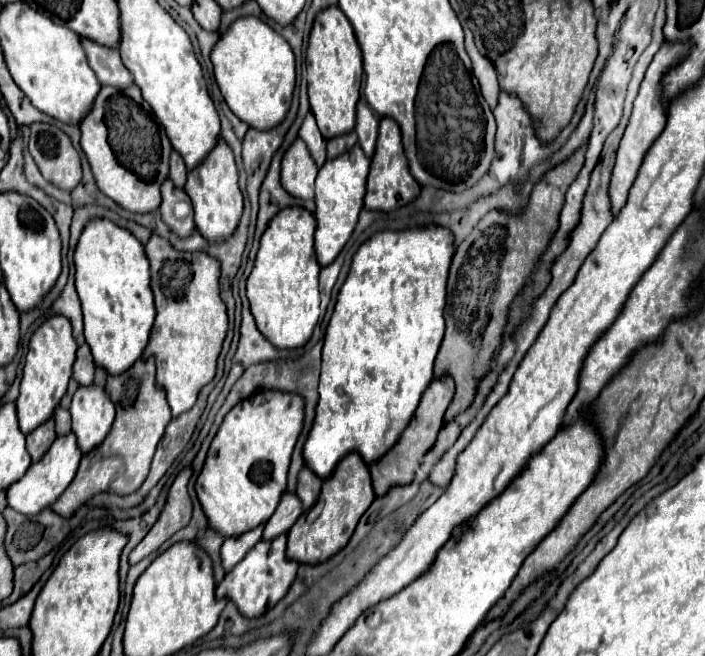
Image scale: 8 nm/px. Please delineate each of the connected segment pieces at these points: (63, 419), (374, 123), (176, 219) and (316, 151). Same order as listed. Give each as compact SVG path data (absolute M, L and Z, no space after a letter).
M57 408L53 418L55 418L57 436L67 436L71 432L71 416L69 416L69 412L63 410L63 408Z
M359 102L357 104L357 136L359 136L359 144L365 152L365 156L371 160L373 152L375 152L375 144L377 144L377 128L379 128L379 118L377 114L369 108L367 102Z
M171 180L161 186L161 216L163 222L177 238L189 238L193 234L193 206L183 190L175 188Z
M307 114L301 130L299 130L299 138L307 144L317 168L321 168L327 162L327 154L325 154L325 140L317 128L317 122L313 118L313 114Z

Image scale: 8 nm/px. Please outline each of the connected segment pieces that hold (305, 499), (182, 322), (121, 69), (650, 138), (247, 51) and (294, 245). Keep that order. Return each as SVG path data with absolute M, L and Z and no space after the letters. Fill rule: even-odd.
M307 466L299 472L299 480L297 480L297 498L301 500L303 504L303 512L307 512L313 502L317 500L319 496L319 490L321 490L321 478L317 478Z
M151 234L145 246L145 254L151 262L151 290L155 294L157 318L155 318L151 340L143 354L143 360L155 358L157 386L165 390L171 414L173 418L177 418L195 406L197 394L201 392L201 388L215 378L217 358L221 354L223 340L227 336L227 310L223 300L219 298L219 262L209 258L203 252L195 252L195 254L177 252L157 234Z
M83 40L83 48L89 60L89 66L97 74L103 86L113 88L129 88L133 86L133 76L121 62L121 56L115 48L103 48L91 40Z
M663 44L661 50L655 54L653 62L649 64L647 68L647 74L645 74L645 80L641 84L641 90L639 90L639 96L635 100L635 106L633 106L633 114L629 118L629 124L625 128L625 134L621 138L621 146L617 150L617 158L615 158L615 166L613 166L613 172L611 172L611 182L609 182L609 198L611 198L611 212L617 216L621 212L621 208L625 206L627 202L627 194L629 194L629 188L633 186L633 180L637 178L637 170L639 166L643 164L643 158L647 154L647 150L653 146L653 142L661 136L665 124L667 124L667 114L665 114L665 108L661 106L661 76L667 68L671 68L673 64L677 64L689 50L689 44Z
M253 16L237 20L215 44L211 62L227 106L249 128L273 128L285 120L295 90L295 56L271 26ZM273 56L277 58L273 60Z
M285 208L277 214L261 238L253 272L247 278L247 298L257 328L281 350L307 344L319 322L319 262L313 250L315 218L303 208Z

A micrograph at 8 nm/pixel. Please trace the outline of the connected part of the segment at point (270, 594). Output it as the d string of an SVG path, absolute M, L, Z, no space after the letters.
M279 536L271 542L259 542L241 560L241 564L237 564L231 572L225 574L223 582L215 590L215 596L231 600L245 618L263 616L269 608L273 608L287 594L287 590L291 588L295 580L295 572L299 564L285 558L285 544L287 544L287 536Z

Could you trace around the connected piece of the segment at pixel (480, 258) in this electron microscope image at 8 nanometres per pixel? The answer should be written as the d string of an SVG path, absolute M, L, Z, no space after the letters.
M585 148L545 174L533 188L531 202L521 216L493 210L479 220L473 232L463 240L461 248L457 248L447 280L447 330L435 360L435 376L453 376L457 388L453 402L445 412L445 424L473 404L479 382L491 372L491 364L501 350L509 306L523 290L529 276L535 274L539 258L545 254L557 232L557 216L563 208L569 184L581 170L583 154Z

